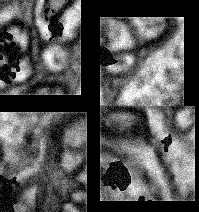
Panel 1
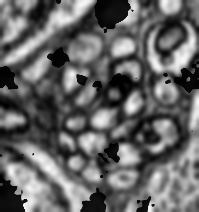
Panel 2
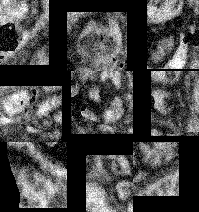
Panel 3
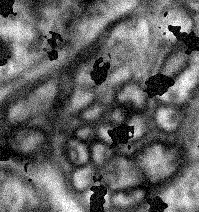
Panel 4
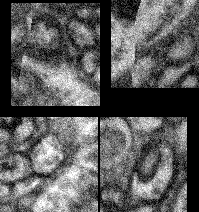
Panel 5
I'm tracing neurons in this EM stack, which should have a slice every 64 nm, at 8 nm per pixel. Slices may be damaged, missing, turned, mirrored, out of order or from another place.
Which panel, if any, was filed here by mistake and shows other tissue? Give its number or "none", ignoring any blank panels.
none

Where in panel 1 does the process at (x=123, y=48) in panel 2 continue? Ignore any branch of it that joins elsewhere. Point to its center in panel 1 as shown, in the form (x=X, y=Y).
(x=10, y=11)

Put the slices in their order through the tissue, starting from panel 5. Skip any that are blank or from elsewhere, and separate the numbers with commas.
5, 3, 4, 1, 2

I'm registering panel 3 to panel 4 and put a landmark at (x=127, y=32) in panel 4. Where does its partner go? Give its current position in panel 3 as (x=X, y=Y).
(x=99, y=29)

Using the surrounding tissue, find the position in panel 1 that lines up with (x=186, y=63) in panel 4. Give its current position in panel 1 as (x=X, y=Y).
(x=69, y=1)

